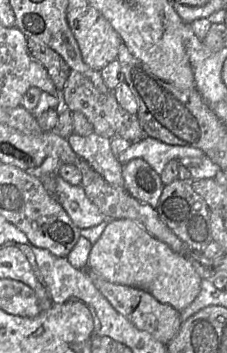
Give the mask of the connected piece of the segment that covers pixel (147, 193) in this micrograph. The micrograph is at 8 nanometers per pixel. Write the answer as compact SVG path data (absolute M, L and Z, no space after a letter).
M136 158L122 164L123 189L133 198L155 208L164 184L160 174L143 159Z

